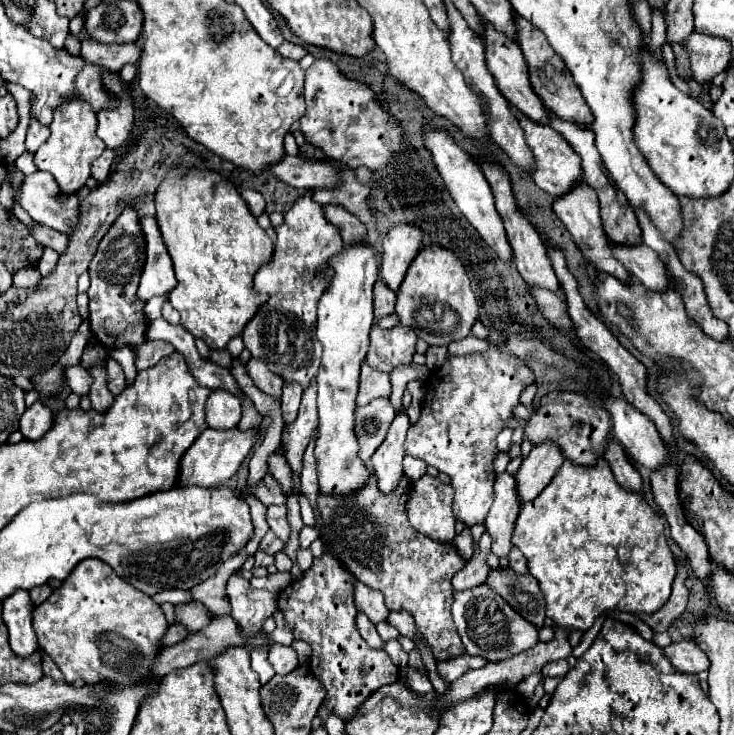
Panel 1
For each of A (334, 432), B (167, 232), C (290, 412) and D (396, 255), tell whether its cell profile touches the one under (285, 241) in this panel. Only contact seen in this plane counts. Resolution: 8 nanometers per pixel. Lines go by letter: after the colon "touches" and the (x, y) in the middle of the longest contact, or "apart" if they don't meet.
A: touches (317, 306)
B: touches (257, 291)
C: touches (293, 381)
D: apart

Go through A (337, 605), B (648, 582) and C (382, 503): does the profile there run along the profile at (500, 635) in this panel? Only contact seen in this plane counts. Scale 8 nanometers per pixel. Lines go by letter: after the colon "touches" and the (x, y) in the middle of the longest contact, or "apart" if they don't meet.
A: apart
B: touches (515, 655)
C: touches (455, 625)

